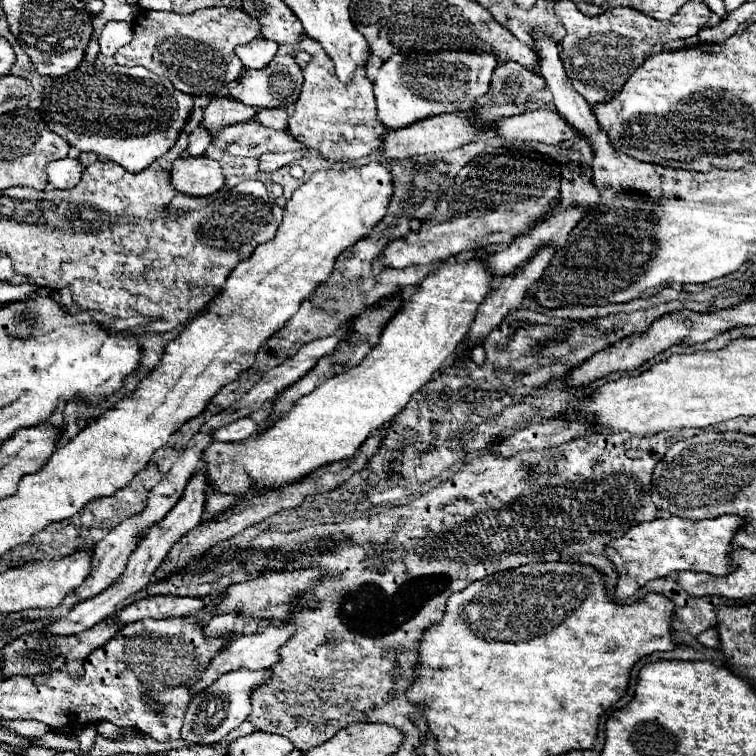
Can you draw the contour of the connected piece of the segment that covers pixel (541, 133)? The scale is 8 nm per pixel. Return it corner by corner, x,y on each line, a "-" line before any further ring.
539,108
533,112
523,112
519,116
501,118
499,128
495,130
499,136
507,140
523,140
523,142
533,140
553,146
563,140
579,136
579,132
553,108

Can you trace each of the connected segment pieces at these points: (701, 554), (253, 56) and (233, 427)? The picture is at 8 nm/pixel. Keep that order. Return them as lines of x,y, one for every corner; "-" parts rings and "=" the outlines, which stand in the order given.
665,516
653,522
643,522
631,528
619,540
607,544
607,556
615,562
619,572
617,596
627,598
633,596
639,588
643,588
649,580
665,578
673,572
693,570
693,572
707,572
713,576
725,576
733,572
737,564
729,558
733,550
731,540
737,530
743,528
741,516
719,516
711,520
687,520
679,516
=
255,38
249,44
235,48
235,54
245,64
245,68
265,68
271,62
271,58
277,54
277,44
=
245,416
245,418
239,418
227,426
221,426
217,432
215,432
215,440
217,442
235,442
235,440
245,440
249,436
253,436
255,432
259,430
259,424

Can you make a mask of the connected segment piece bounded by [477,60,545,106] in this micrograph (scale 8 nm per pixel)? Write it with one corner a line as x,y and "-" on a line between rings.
513,60
499,62
499,66
493,72
487,96
477,98
477,104
499,106
512,102
527,102
531,100
531,94
539,88
545,88
545,80
535,70
523,68

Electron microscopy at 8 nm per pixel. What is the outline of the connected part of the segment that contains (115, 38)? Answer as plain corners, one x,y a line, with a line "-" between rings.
107,22
99,38
101,54
113,56
117,48
127,44
131,38
133,38
133,26
129,22

